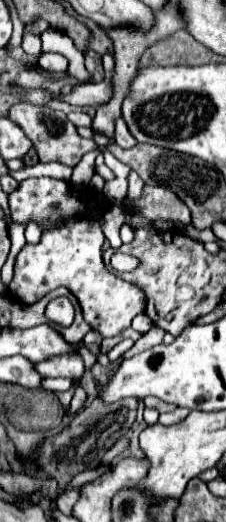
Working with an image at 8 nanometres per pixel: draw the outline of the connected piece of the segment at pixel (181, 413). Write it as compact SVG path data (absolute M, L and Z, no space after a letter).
M178 407L178 409L172 411L172 413L160 415L160 423L162 423L162 425L174 425L174 423L180 423L180 421L182 421L189 413L189 409L180 409L180 407Z

